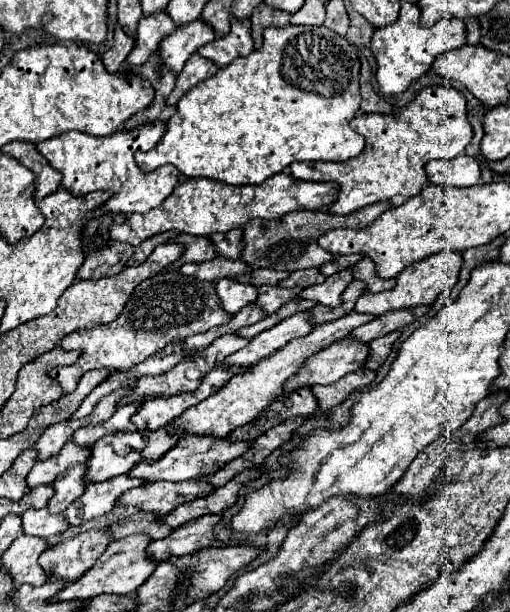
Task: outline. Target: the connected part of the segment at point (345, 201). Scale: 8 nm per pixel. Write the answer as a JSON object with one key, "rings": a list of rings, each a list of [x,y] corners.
{"rings":[[[448,85],[428,87],[398,113],[392,115],[364,115],[358,113],[352,121],[352,129],[366,139],[364,151],[342,163],[292,163],[290,175],[300,181],[332,181],[340,185],[340,195],[330,213],[350,215],[368,205],[390,201],[392,197],[410,199],[418,195],[426,185],[424,165],[430,159],[454,159],[464,153],[472,141],[472,127],[466,119],[464,95]]]}

